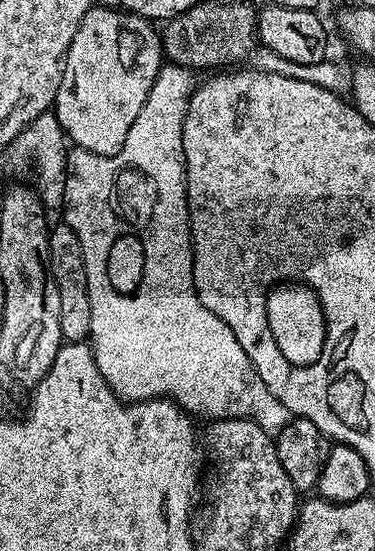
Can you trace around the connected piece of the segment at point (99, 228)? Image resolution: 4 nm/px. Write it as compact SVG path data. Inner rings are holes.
M171 63L163 64L158 72L156 83L152 83L152 91L144 99L144 107L140 107L140 115L136 115L136 123L132 123L132 131L128 131L128 139L124 139L124 147L116 155L96 155L87 149L71 148L66 154L66 182L64 183L64 224L76 231L76 239L80 239L80 251L84 259L84 271L88 275L88 304L92 306L92 327L88 344L94 351L96 367L100 367L100 375L108 383L111 391L124 402L151 401L157 397L172 399L190 414L191 418L206 417L210 421L221 421L223 417L243 417L266 433L277 435L288 427L292 414L272 391L268 391L268 383L260 379L256 367L252 367L252 359L244 355L244 347L232 335L232 327L220 319L220 315L212 315L204 303L196 295L194 286L194 245L190 242L190 212L186 202L186 156L184 155L184 119L188 111L190 94L196 88L195 74L186 68Z

